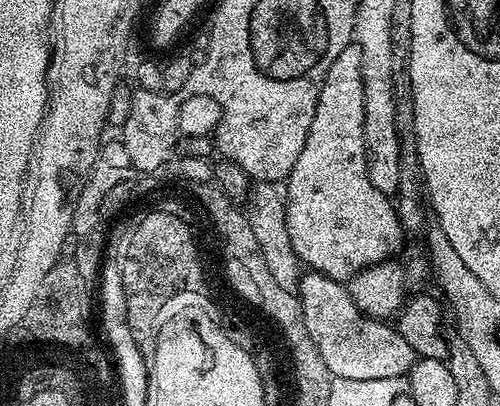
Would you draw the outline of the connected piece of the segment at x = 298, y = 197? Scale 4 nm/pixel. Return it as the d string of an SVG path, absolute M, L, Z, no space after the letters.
M355 43L347 45L342 51L342 55L338 55L338 59L334 59L334 63L330 63L330 71L326 71L326 79L320 88L318 95L318 103L314 111L314 123L310 123L310 135L306 135L306 147L302 147L302 155L298 155L298 163L294 163L294 167L289 171L286 184L288 186L288 196L285 199L285 215L286 227L289 228L290 240L294 245L294 251L297 258L309 270L324 273L330 279L341 283L348 283L356 276L357 273L369 268L380 261L386 261L395 258L400 248L404 245L406 232L400 225L399 215L396 212L396 206L390 200L389 194L378 191L378 187L374 187L374 183L370 183L370 175L368 174L368 141L364 138L364 116L366 115L366 99L364 98L364 88L362 87L362 51Z

